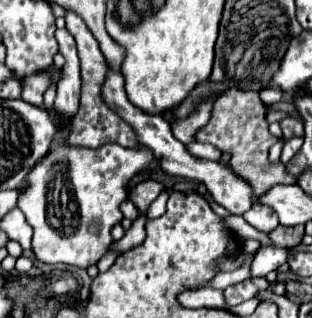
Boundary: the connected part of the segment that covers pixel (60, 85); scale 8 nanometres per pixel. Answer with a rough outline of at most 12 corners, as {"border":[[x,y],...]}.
{"border":[[55,30],[65,58],[57,82],[55,110],[61,120],[75,116],[81,94],[81,62],[75,38]]}

